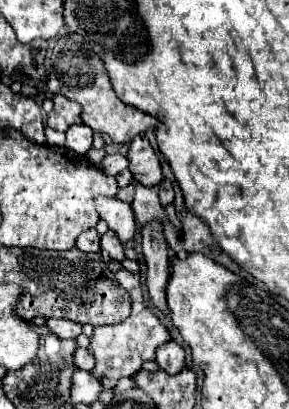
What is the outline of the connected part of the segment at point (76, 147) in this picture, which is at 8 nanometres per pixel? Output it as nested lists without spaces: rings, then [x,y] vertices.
[[[74,124],[66,130],[66,148],[76,154],[86,154],[92,148],[92,130],[86,124]]]

